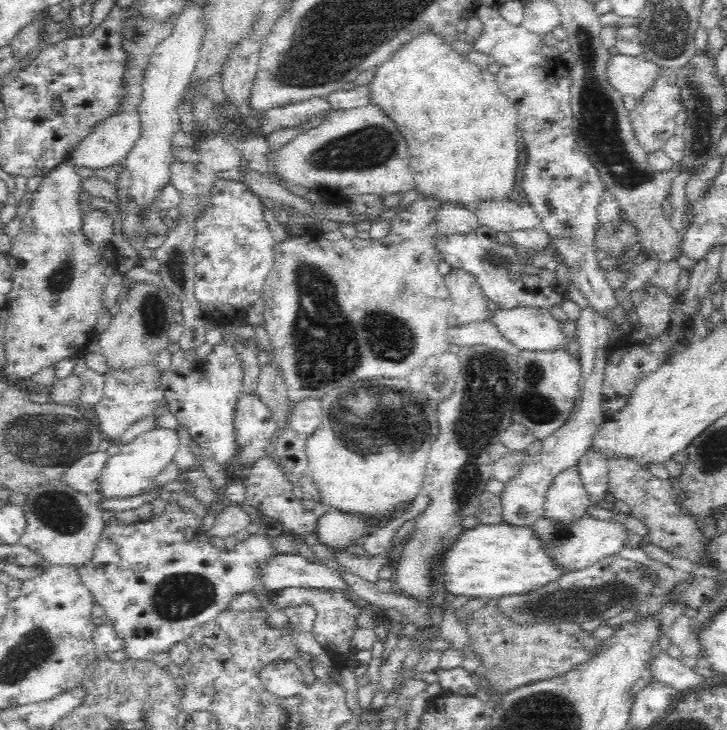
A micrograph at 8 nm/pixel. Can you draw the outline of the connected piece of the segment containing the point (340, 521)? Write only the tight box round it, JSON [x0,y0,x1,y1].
[317,509,390,549]

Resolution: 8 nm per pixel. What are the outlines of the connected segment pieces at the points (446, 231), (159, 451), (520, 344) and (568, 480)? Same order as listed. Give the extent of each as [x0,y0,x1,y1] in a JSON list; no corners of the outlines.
[[436,203,480,235],[97,427,179,500],[488,307,568,351],[542,466,590,525]]

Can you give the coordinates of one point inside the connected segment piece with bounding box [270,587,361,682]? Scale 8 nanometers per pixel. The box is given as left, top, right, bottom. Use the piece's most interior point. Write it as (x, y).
(335, 623)

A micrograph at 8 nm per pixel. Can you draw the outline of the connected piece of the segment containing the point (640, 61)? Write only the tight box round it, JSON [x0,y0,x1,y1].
[608,55,657,99]

